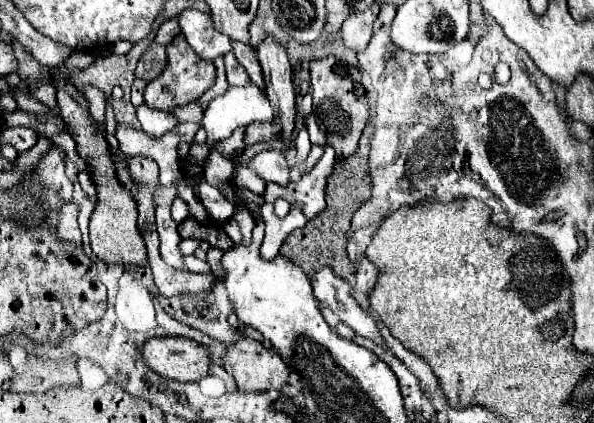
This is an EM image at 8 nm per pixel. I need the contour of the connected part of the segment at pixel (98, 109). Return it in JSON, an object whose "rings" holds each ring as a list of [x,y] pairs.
{"rings":[[[81,88],[81,94],[87,98],[89,102],[89,112],[97,122],[105,122],[105,108],[107,108],[107,100],[103,96],[103,92],[99,92],[97,88]]]}

